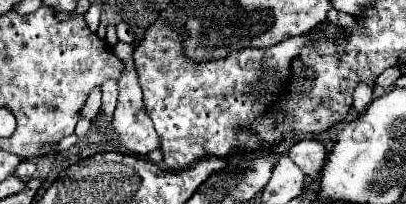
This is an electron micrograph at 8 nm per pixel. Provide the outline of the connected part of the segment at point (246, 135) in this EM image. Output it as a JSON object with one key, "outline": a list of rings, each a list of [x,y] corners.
{"outline":[[[158,19],[134,49],[134,61],[144,91],[144,107],[162,139],[166,167],[188,167],[206,153],[232,157],[244,151],[268,151],[270,145],[260,143],[252,131],[242,129],[242,123],[256,119],[276,101],[290,77],[292,59],[298,57],[304,45],[320,41],[320,37],[324,35],[314,29],[308,35],[284,39],[266,49],[242,49],[226,59],[192,63],[182,55],[178,33]]]}

